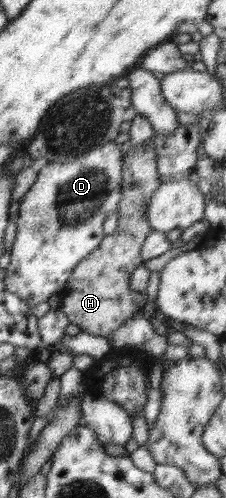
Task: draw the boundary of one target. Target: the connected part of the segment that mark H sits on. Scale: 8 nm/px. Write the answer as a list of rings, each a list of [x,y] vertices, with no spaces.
[[[152,140],[145,146],[129,149],[124,155],[121,174],[121,201],[116,210],[119,214],[117,230],[106,235],[97,249],[79,261],[67,281],[65,290],[60,293],[60,309],[69,322],[78,325],[82,331],[99,337],[107,337],[137,316],[148,302],[146,291],[132,291],[130,275],[143,263],[140,250],[152,230],[148,219],[149,203],[162,183],[157,172],[157,152]]]

